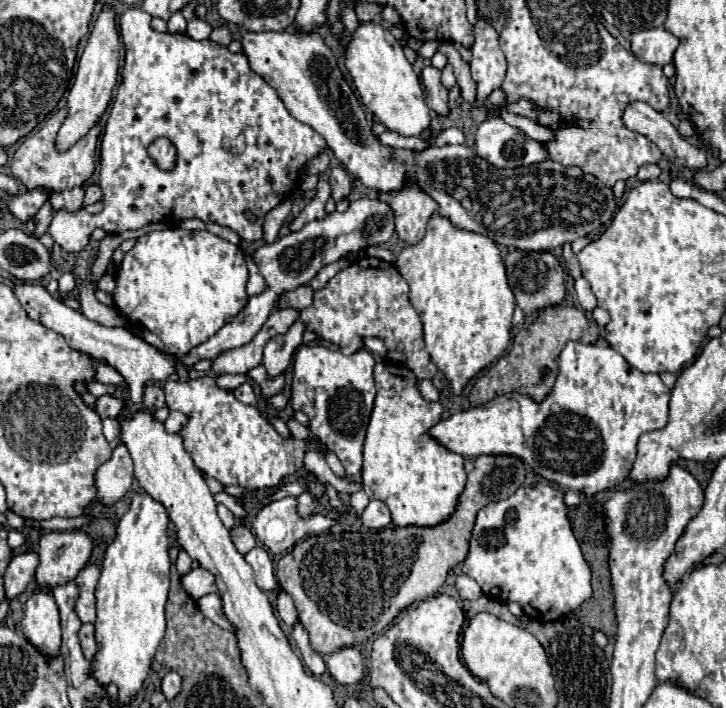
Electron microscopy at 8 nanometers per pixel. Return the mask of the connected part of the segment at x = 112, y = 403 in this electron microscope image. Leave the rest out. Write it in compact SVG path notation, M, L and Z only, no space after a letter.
M103 395L97 399L97 405L95 405L95 411L101 415L101 419L105 417L117 417L125 407L125 401L115 397L115 395Z

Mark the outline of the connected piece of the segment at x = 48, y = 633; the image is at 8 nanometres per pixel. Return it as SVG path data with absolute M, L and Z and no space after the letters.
M35 589L35 593L29 597L21 619L21 631L27 637L27 641L45 657L59 655L59 609L55 607L55 599L51 599L49 589Z

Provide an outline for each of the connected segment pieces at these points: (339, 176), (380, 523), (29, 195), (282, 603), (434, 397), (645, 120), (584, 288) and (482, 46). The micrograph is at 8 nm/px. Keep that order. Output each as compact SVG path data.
M335 167L329 173L329 185L331 185L331 197L335 203L345 199L351 193L351 181L347 177L347 171L343 167Z
M369 501L369 505L365 507L363 515L361 515L361 523L369 529L383 529L391 523L391 513L387 509L387 505L383 501Z
M27 191L23 195L15 195L9 201L9 211L21 221L29 221L31 217L35 217L35 213L39 211L39 207L49 199L49 193L45 191Z
M283 589L277 595L277 611L279 611L279 617L285 621L285 625L289 625L289 627L293 627L299 621L293 599Z
M423 379L419 383L419 391L421 391L423 399L427 399L427 401L439 401L439 391L433 387L433 383L429 379Z
M631 103L623 113L623 121L629 129L647 135L675 167L703 169L707 165L705 151L685 141L671 121L647 103Z
M579 277L579 279L575 281L575 291L577 291L577 301L579 301L579 305L581 305L585 311L593 311L595 305L597 305L597 299L595 299L595 295L593 295L587 279Z
M485 19L475 23L475 43L471 47L471 75L477 85L477 101L485 101L491 91L499 89L507 69L505 55L499 47L499 35Z

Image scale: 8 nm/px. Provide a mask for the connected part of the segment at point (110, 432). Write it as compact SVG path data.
M105 419L103 421L103 435L109 443L117 441L117 435L119 435L119 421L117 419Z

